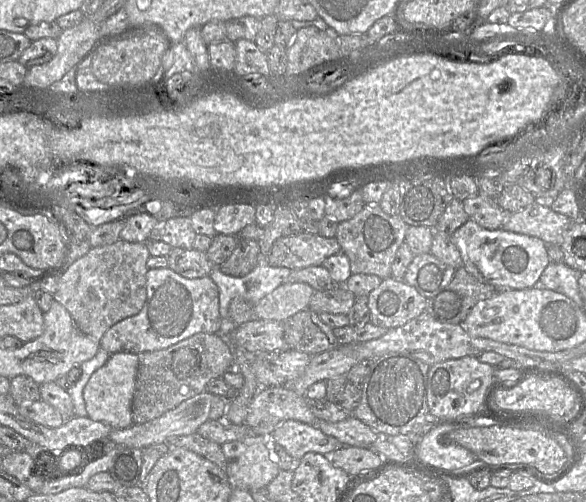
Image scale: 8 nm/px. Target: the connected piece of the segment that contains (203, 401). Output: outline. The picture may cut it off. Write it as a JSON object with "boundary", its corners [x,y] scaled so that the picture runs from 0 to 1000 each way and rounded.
{"boundary":[[[348,779],[258,839],[227,845],[213,855],[193,855],[183,875],[196,880],[201,888],[246,894],[263,884],[285,882],[292,871],[336,863],[338,853],[357,837],[365,789],[369,787]]]}

